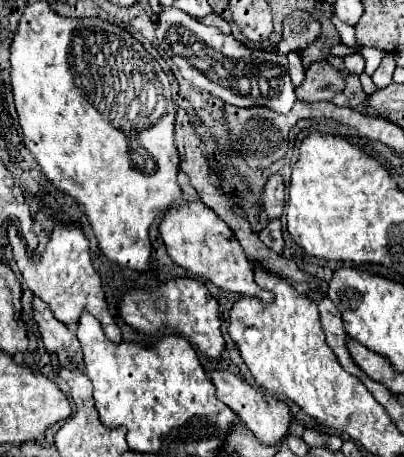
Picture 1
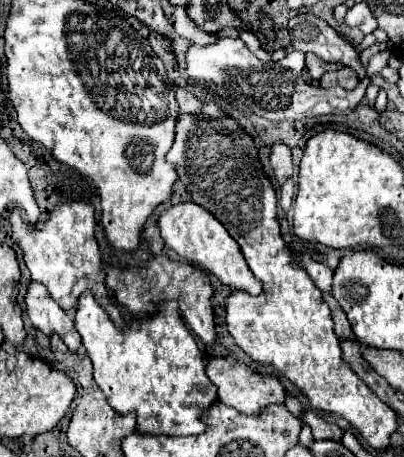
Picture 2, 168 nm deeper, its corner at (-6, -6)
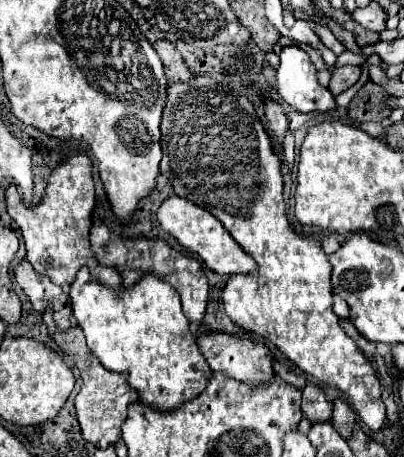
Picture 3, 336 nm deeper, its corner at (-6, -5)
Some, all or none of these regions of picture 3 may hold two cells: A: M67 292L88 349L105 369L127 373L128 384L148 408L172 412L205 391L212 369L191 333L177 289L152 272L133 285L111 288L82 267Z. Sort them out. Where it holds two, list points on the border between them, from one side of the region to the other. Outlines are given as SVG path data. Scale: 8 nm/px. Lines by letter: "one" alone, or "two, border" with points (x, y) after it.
A: one

